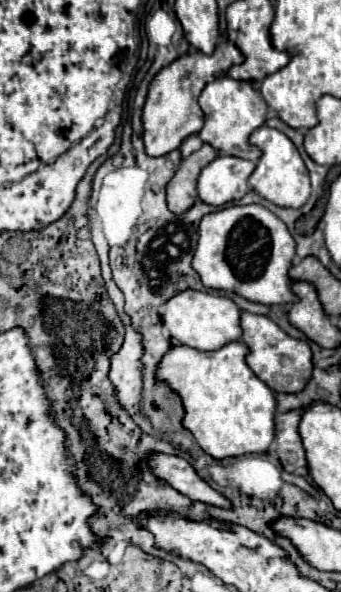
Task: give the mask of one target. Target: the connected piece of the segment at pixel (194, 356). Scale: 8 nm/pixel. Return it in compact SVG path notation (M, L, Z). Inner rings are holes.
M242 341L228 343L216 351L198 351L186 345L172 347L158 365L158 379L180 393L186 417L184 427L192 431L200 449L214 459L266 453L274 441L276 397L246 363L248 347Z

